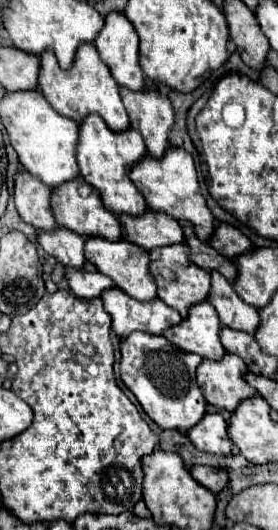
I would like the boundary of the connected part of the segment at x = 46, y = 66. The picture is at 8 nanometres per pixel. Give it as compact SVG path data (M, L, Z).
M81 44L77 50L75 62L71 70L61 70L53 52L45 52L41 56L41 76L39 76L39 88L47 102L61 114L75 122L83 122L91 112L99 114L105 124L113 132L123 132L129 126L129 118L125 112L125 106L119 96L119 86L115 84L115 78L111 76L111 70L103 60L99 58L93 44Z

